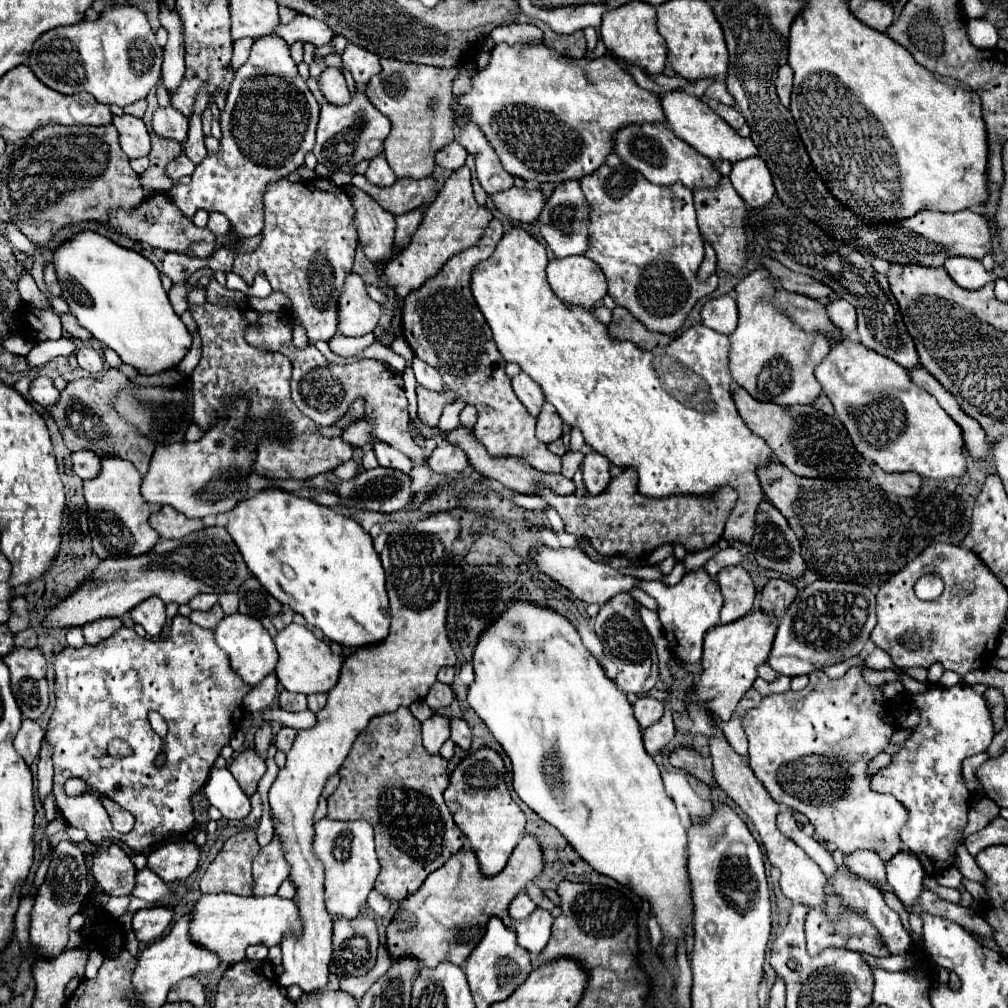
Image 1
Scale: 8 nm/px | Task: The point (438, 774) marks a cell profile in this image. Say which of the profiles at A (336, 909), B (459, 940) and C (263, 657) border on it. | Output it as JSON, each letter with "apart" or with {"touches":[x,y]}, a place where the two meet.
{"A":{"touches":[373,840]},"B":{"touches":[432,872]},"C":"apart"}

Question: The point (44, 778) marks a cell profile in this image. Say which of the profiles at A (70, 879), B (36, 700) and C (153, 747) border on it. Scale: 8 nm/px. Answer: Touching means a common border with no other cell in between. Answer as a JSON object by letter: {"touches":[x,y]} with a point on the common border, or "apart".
{"A":"apart","B":"apart","C":{"touches":[52,762]}}

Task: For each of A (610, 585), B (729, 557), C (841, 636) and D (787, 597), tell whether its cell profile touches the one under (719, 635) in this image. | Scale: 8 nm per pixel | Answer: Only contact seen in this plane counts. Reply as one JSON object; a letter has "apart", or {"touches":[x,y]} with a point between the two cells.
{"A":"apart","B":"apart","C":{"touches":[773,639]},"D":{"touches":[769,613]}}

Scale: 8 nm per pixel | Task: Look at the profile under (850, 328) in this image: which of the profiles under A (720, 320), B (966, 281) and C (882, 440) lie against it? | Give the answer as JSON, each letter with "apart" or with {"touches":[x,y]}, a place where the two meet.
{"A":"apart","B":"apart","C":{"touches":[848,336]}}

